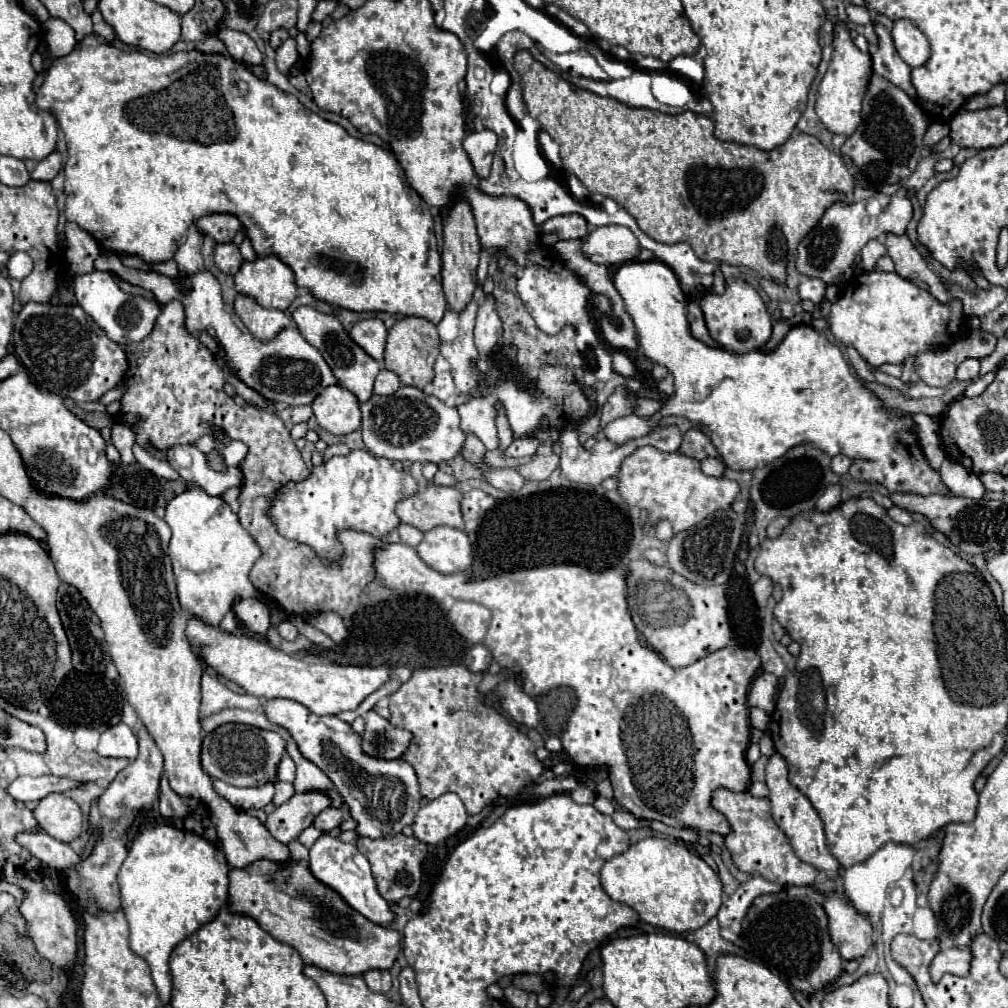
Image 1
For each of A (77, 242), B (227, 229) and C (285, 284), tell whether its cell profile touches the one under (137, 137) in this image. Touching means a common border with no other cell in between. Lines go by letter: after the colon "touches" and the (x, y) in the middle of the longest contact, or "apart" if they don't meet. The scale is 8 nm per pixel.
A: touches (87, 232)
B: touches (222, 212)
C: touches (284, 263)

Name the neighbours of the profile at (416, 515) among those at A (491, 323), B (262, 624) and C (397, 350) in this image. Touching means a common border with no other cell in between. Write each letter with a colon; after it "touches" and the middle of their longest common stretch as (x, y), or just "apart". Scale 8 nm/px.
A: apart
B: apart
C: apart

